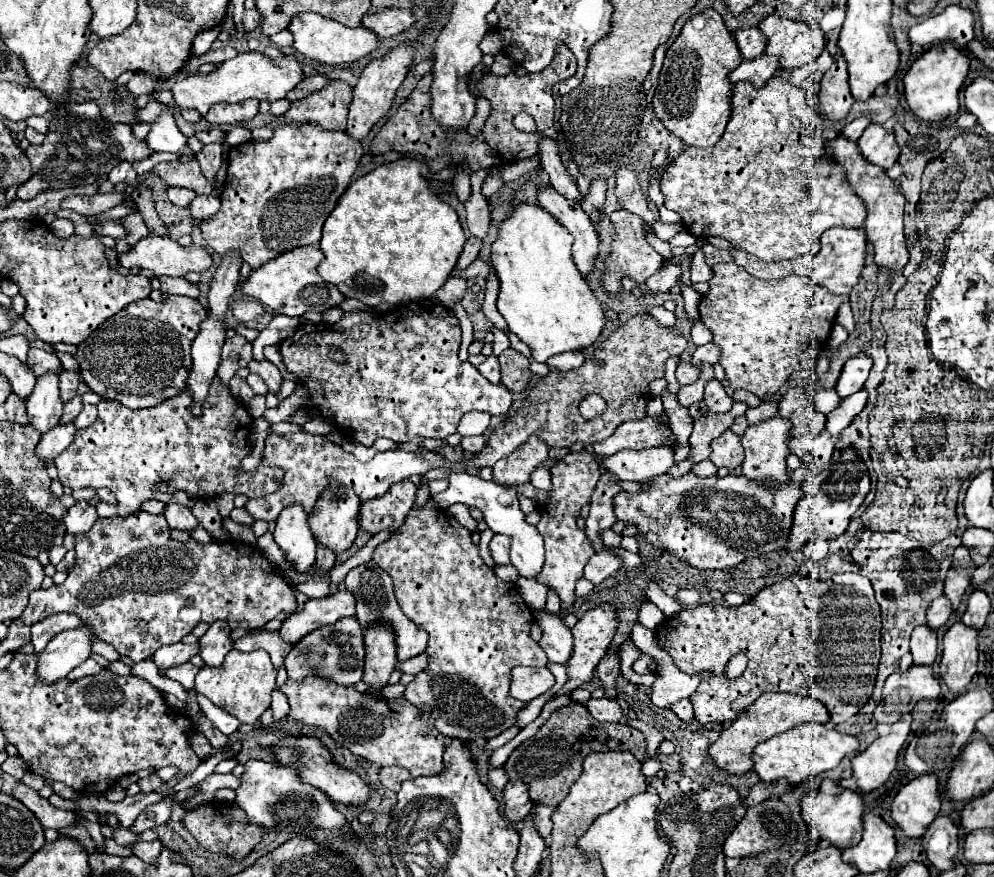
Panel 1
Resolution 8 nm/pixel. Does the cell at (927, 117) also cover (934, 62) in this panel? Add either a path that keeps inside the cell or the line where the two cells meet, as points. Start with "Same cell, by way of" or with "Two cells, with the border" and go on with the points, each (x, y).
Same cell, by way of (919, 90)

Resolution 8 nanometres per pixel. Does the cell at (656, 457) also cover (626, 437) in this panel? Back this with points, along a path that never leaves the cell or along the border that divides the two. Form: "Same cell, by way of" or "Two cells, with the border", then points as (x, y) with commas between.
Two cells, with the border (592, 445), (594, 451), (601, 456), (613, 455), (624, 449), (640, 450), (661, 446), (674, 448)

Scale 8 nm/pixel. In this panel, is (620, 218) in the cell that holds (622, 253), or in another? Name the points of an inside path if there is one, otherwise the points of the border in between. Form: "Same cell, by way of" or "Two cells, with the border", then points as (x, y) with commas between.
Same cell, by way of (629, 236)

